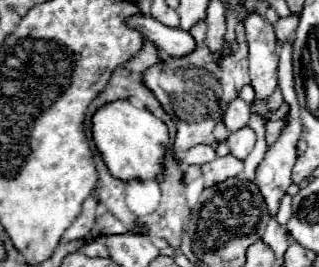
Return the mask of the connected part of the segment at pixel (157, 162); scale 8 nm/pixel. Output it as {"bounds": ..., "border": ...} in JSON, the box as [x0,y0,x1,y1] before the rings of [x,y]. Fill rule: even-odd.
{"bounds":[93,100,169,180],"border":[[[117,100],[93,116],[93,140],[109,168],[109,172],[123,180],[155,180],[163,178],[165,174],[165,152],[169,144],[169,130],[163,120],[155,118],[149,110],[145,108],[135,108],[129,100]],[[111,128],[111,136],[109,136]]]}

